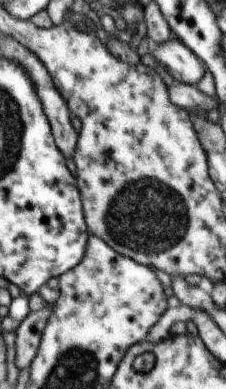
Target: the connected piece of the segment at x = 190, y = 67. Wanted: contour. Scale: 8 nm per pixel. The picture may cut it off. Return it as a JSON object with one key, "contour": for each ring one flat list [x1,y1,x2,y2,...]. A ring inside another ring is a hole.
{"contour":[[179,39,157,44,151,55,155,63,167,71,176,82,193,86,205,75,205,67,199,57]]}

